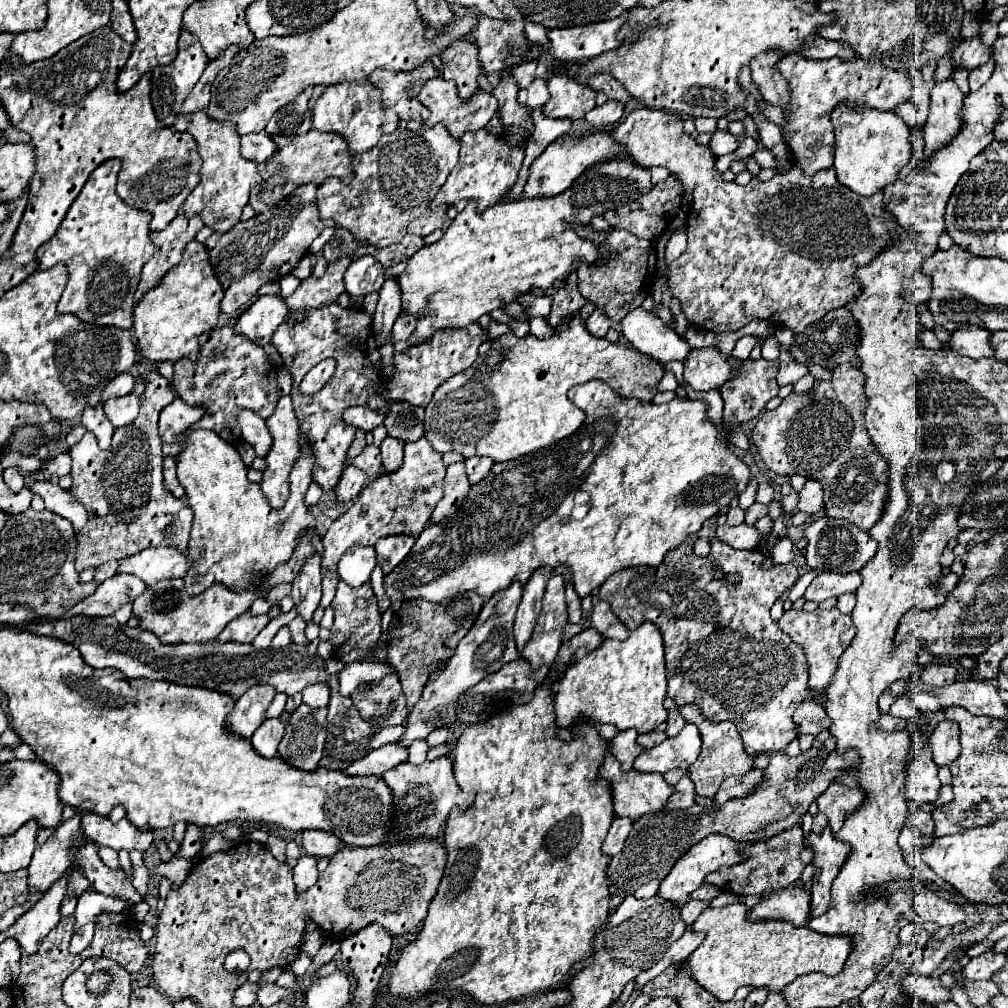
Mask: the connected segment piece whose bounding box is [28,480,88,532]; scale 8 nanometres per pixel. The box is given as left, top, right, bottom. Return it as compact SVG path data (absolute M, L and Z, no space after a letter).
M34 480L28 488L34 494L42 496L42 500L44 500L44 504L46 504L46 508L50 512L54 512L54 514L64 516L66 520L70 520L74 524L76 532L86 524L88 516L86 516L84 506L80 502L76 502L74 496L68 490L62 490L60 486L54 486L48 480L44 480L44 482L42 480Z

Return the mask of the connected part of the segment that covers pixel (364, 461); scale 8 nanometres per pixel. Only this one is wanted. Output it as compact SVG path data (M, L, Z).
M366 446L366 450L352 460L352 466L360 468L370 480L380 476L382 460L380 460L380 448L378 446Z

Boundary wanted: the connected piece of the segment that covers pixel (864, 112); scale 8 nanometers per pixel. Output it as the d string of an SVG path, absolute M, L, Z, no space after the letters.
M840 104L832 112L832 124L836 130L836 160L834 170L838 182L860 196L872 196L894 184L900 170L910 160L910 128L894 114L880 112L868 106L844 106Z

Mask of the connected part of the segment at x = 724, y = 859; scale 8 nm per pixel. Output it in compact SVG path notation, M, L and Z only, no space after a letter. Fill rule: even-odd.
M708 834L706 838L702 838L696 846L692 846L692 850L688 850L678 862L676 866L672 866L672 870L666 874L666 878L662 880L660 884L660 890L658 890L658 896L664 898L664 900L670 900L678 906L686 904L690 900L690 894L704 882L706 874L718 870L720 866L732 866L736 862L742 862L744 856L738 852L738 848L744 846L740 842L734 842L726 836L720 836L720 834Z

